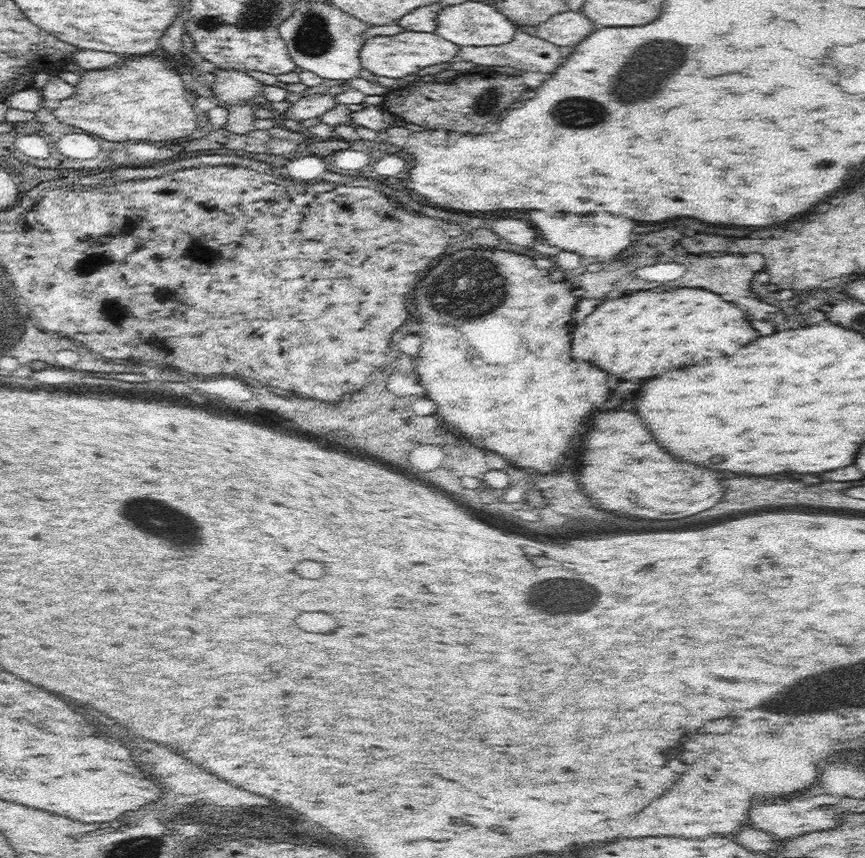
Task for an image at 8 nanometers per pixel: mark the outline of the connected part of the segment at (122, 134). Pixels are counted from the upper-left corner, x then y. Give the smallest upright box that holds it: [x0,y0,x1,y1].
[53,56,196,142]

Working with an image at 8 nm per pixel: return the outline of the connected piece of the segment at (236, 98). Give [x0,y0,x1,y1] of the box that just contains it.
[210,69,262,106]

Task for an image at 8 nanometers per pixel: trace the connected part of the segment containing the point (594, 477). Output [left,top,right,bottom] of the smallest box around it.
[578,410,726,520]

